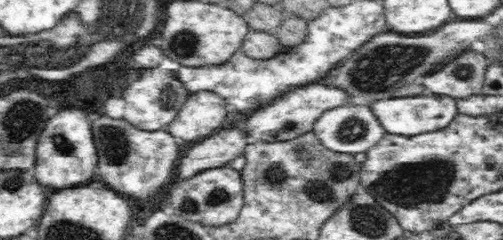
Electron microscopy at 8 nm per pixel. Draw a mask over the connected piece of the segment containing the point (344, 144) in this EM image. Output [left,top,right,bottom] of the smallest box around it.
[313,103,387,156]

